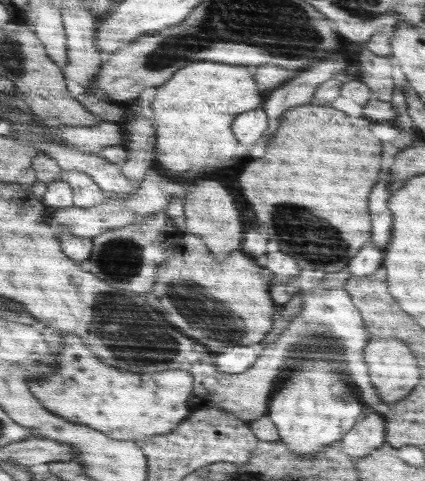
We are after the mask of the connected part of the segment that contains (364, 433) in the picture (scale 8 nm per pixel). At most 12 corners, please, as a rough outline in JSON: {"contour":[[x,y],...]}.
{"contour":[[369,413],[343,437],[351,461],[385,441],[385,425]]}

